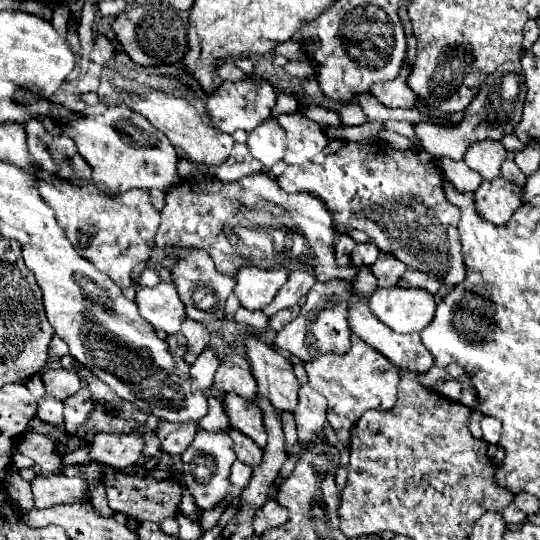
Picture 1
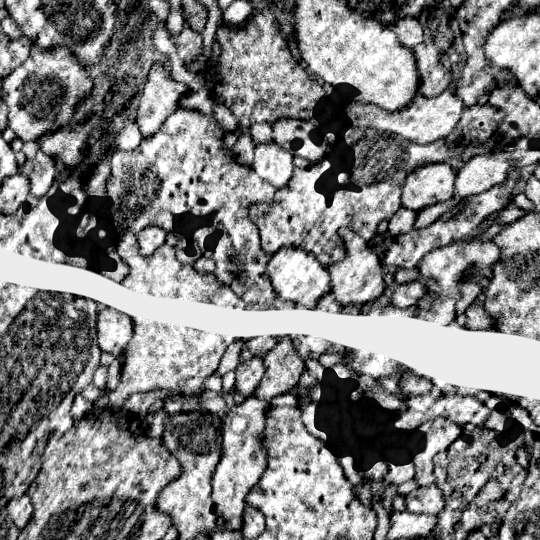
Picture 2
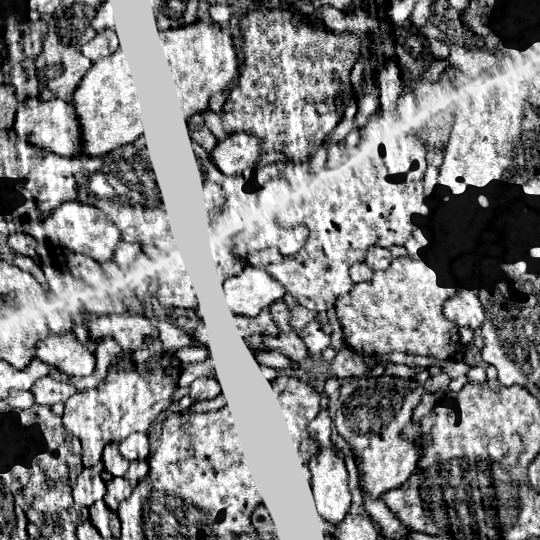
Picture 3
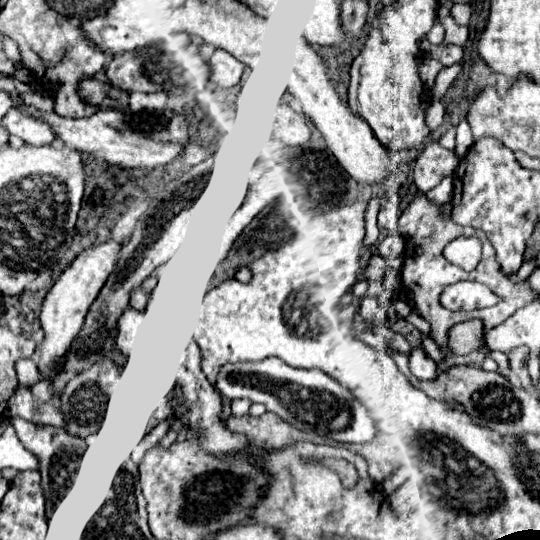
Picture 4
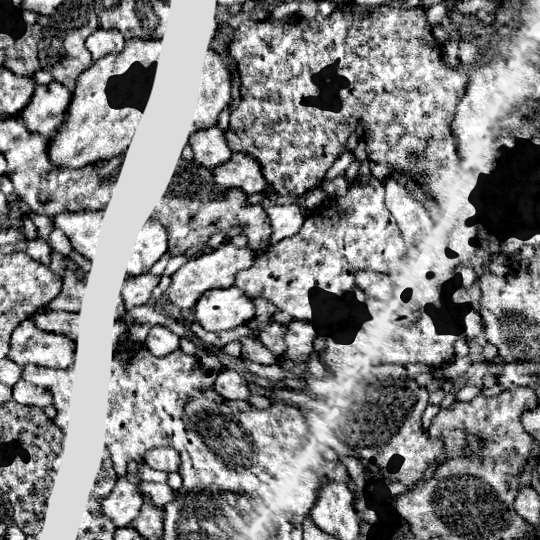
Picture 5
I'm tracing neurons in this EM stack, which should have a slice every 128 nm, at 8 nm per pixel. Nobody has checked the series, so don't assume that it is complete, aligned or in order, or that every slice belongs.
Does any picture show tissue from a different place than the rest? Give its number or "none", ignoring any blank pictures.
4

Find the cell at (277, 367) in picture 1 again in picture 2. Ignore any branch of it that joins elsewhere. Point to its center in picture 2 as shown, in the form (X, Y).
(243, 458)

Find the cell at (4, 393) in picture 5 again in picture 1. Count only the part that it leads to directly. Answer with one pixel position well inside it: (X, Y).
(50, 410)

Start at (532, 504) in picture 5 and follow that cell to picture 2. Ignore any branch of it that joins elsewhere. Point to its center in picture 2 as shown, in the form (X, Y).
(18, 511)

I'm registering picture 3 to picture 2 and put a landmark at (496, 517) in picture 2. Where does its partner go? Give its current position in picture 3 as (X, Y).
(23, 502)

